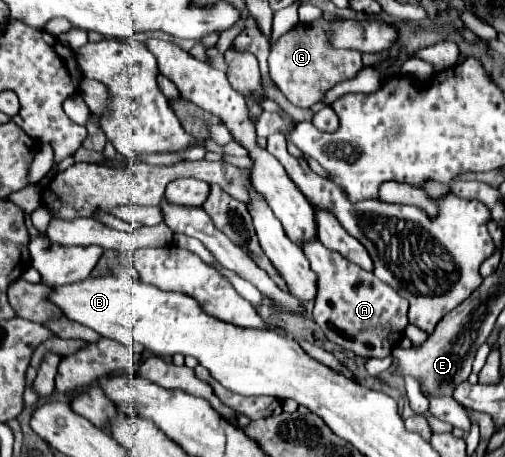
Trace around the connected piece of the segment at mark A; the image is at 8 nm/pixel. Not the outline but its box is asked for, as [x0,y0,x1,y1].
[304,239,408,357]

